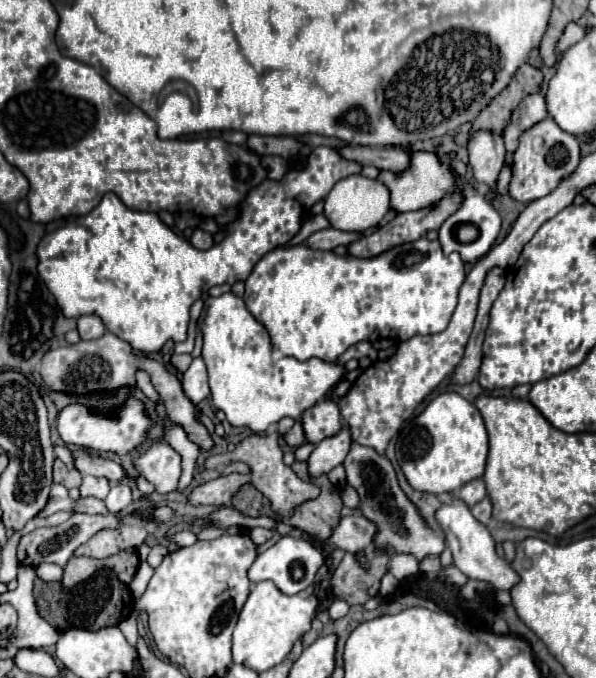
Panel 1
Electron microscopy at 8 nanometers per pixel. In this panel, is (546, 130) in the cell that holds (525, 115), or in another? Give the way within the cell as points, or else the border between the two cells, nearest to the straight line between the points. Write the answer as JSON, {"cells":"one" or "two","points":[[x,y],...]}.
{"cells":"two","points":[[514,152],[517,150],[519,139],[525,131],[535,127],[537,123],[550,118]]}

